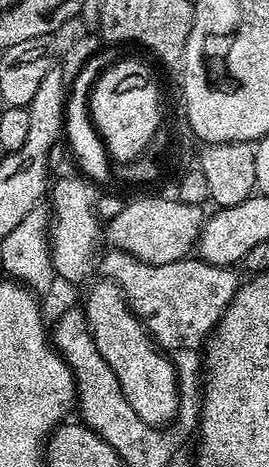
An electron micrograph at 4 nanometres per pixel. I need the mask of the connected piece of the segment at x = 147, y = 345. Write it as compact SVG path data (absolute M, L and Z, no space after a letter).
M107 283L94 285L82 303L88 329L102 358L110 370L114 370L114 378L118 378L118 386L126 402L130 402L134 414L138 414L138 418L147 424L167 425L170 418L175 417L180 405L180 387L176 385L176 371L172 361L156 347L143 320L132 313L119 284Z

